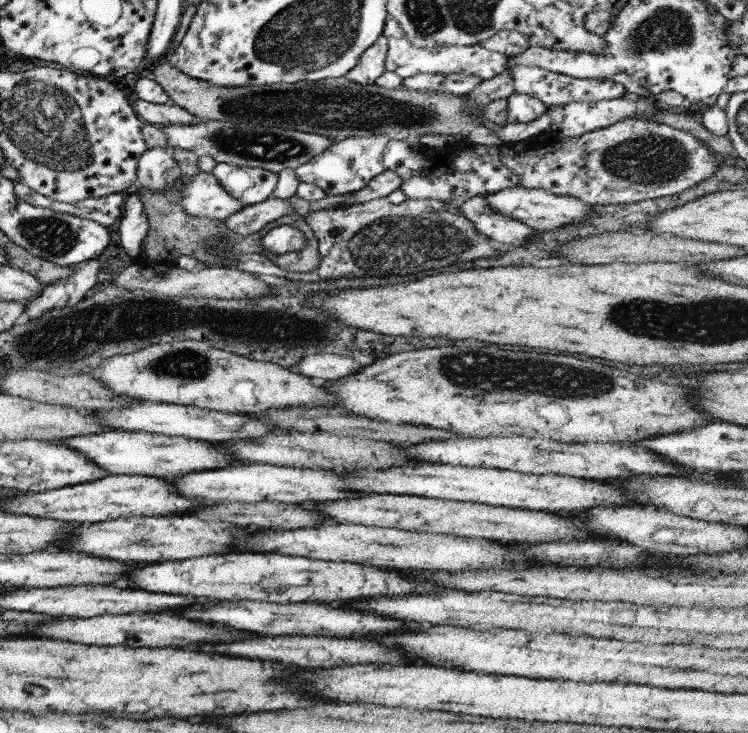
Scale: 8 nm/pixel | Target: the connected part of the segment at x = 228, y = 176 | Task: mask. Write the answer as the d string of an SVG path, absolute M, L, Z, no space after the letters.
M217 163L211 172L226 192L245 206L260 203L276 190L279 173L256 167L237 167Z

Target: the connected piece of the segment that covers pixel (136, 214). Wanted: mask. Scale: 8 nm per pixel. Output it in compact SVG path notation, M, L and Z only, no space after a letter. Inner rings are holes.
M135 192L125 201L122 220L118 226L120 242L132 260L139 256L140 246L146 238L149 227L144 204L138 192Z

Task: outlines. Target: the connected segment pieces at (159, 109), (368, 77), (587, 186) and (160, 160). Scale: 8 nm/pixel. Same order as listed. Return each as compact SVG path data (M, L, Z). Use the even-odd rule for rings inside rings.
M132 97L132 105L135 112L144 122L161 128L178 126L178 124L194 126L194 124L201 121L194 114L190 114L188 110L184 110L184 108L180 108L180 106L170 101L166 102L166 104L156 104Z
M384 35L380 36L374 46L370 46L360 57L360 62L348 74L346 78L358 84L370 85L376 82L379 76L387 70L385 60L388 52L388 42Z
M624 119L574 138L556 138L551 131L546 131L528 140L504 143L498 154L500 160L520 178L520 185L524 188L544 189L555 195L574 197L592 207L627 205L674 196L712 178L722 166L716 165L716 158L709 148L690 132L644 119Z
M160 148L146 149L140 156L137 168L139 188L162 194L168 188L174 188L180 178L180 166L169 152Z

